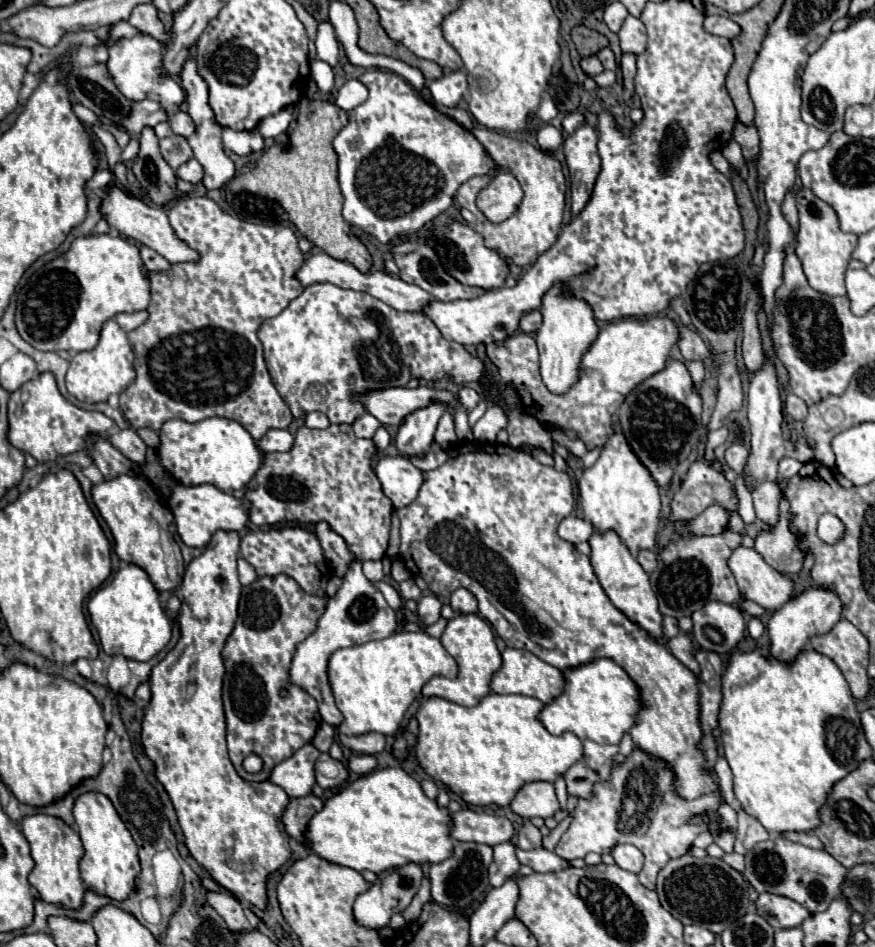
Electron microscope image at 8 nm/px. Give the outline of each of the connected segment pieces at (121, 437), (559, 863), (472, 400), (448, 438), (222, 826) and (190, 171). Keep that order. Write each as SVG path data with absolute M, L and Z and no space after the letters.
M126 428L126 430L120 430L120 432L114 432L112 436L108 436L110 444L120 450L128 460L136 462L136 464L144 464L146 460L146 444L142 442L142 438L136 434L136 430L132 428Z
M538 848L538 850L516 850L516 856L520 860L520 864L530 866L534 872L560 872L564 868L570 868L570 862L566 862L564 858L556 856L554 852L546 850L546 848Z
M468 386L460 388L458 396L460 396L460 402L462 402L462 406L464 406L468 412L470 412L472 408L476 408L476 404L480 402L480 394L478 394L474 388L468 388Z
M444 412L442 414L442 418L438 422L438 428L436 428L434 442L438 442L442 448L450 448L452 444L458 442L456 432L454 432L454 420L452 420L452 414L450 412Z
M218 530L204 554L194 558L184 572L184 582L176 590L176 596L182 602L180 610L180 640L166 654L166 658L152 668L150 690L152 700L146 708L142 720L142 744L146 756L156 764L156 778L166 788L174 810L178 814L180 828L186 836L186 846L194 860L204 866L212 878L234 896L242 896L258 910L266 906L266 878L270 872L278 870L290 858L288 834L282 826L282 814L288 806L288 794L272 782L246 782L242 780L226 748L226 720L222 708L222 680L224 680L224 662L222 648L230 636L234 622L238 618L238 600L240 600L240 582L236 572L236 560L240 554L240 534Z
M196 158L188 160L186 164L182 164L178 170L176 170L176 176L186 180L186 182L192 182L192 184L198 184L202 182L202 176L204 176L204 170L200 166L200 162Z

